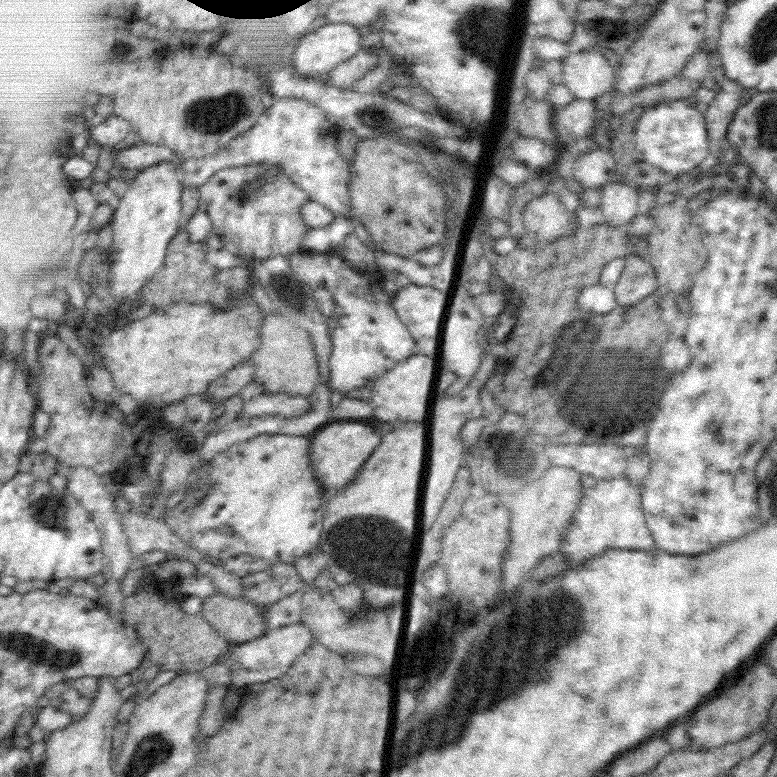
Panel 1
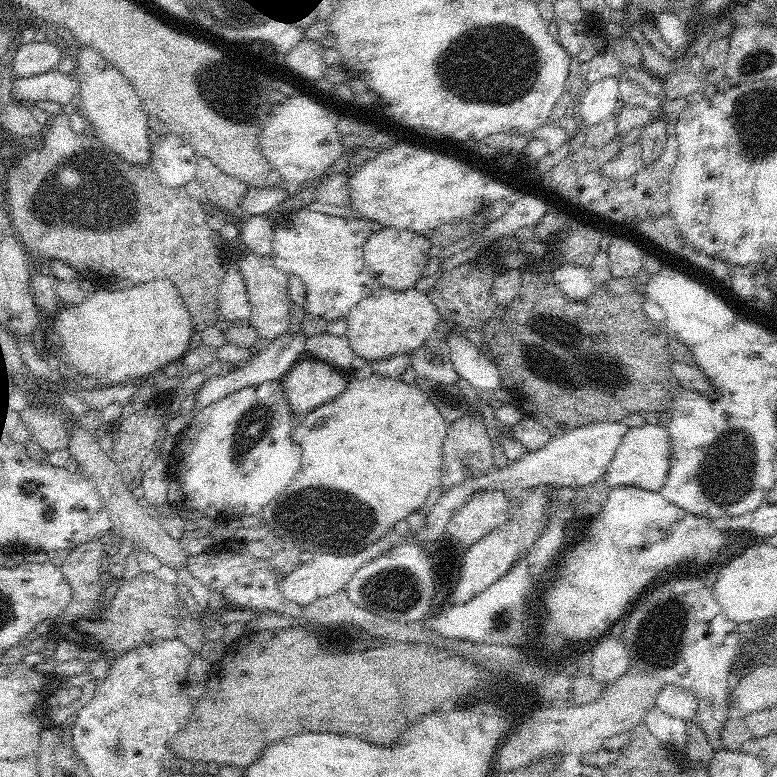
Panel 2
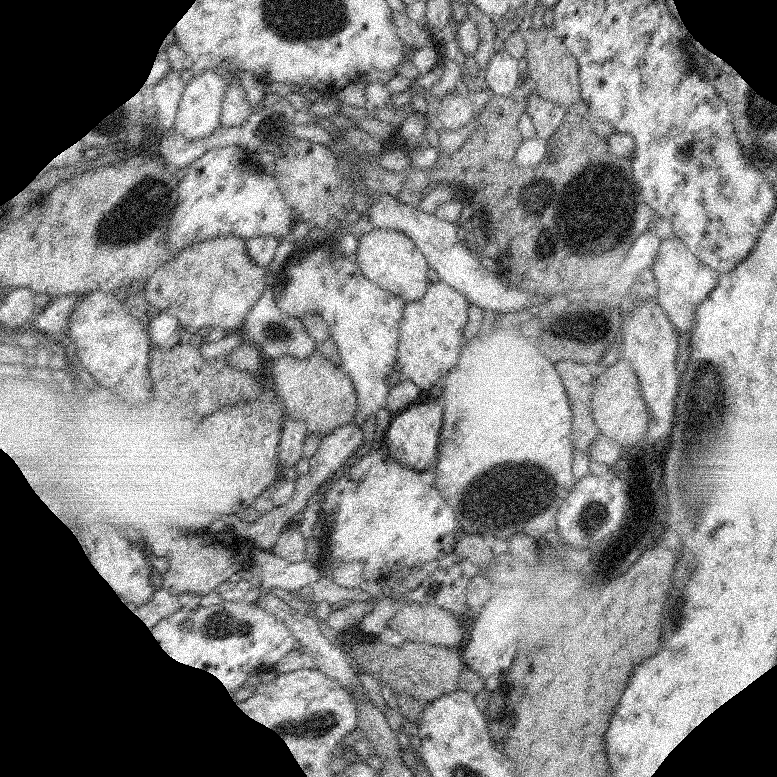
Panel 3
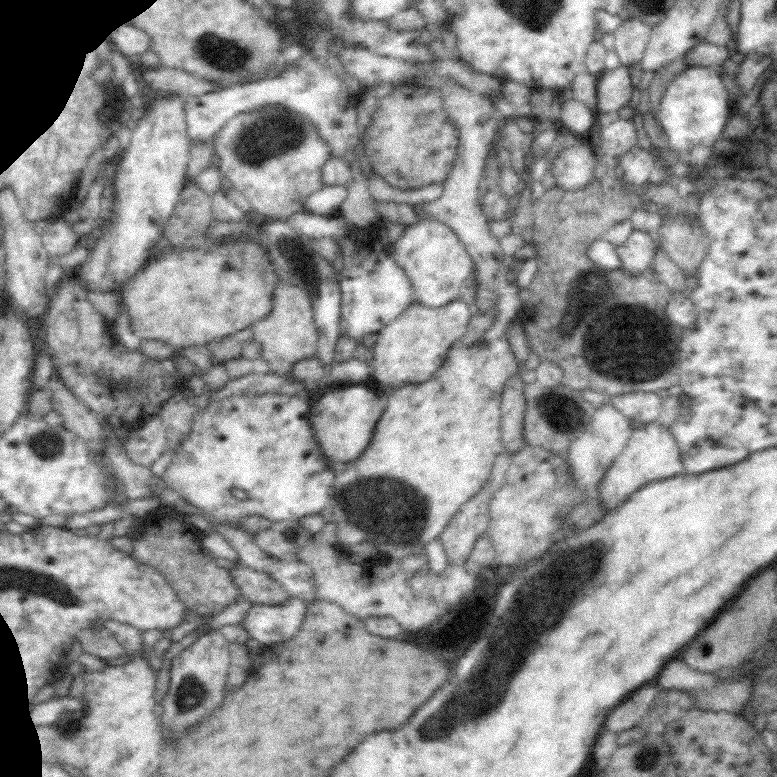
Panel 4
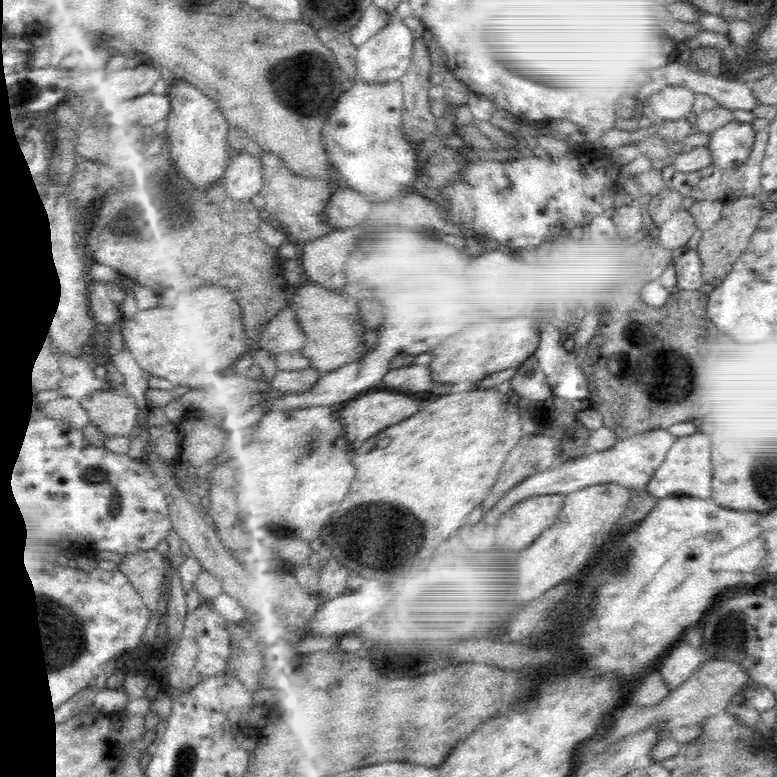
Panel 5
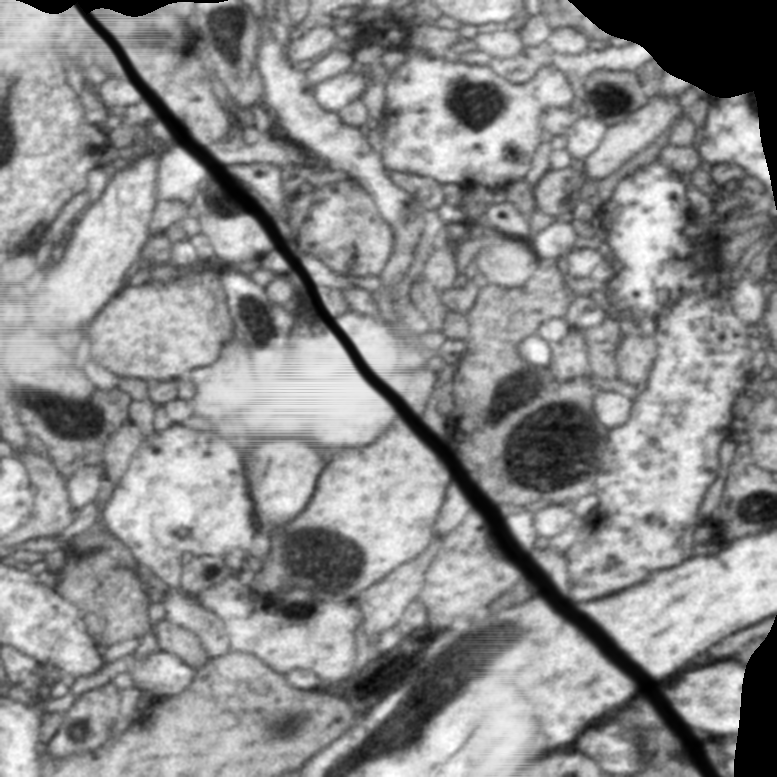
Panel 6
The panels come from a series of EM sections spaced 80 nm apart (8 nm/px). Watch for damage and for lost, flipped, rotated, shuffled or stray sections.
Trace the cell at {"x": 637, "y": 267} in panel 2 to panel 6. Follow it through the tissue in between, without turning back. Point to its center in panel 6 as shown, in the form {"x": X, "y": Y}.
{"x": 569, "y": 359}

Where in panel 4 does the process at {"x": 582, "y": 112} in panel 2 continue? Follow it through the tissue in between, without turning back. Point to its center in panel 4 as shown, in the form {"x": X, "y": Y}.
{"x": 630, "y": 40}

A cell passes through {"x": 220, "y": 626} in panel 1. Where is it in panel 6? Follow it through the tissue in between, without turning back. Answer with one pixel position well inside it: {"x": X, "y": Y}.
{"x": 172, "y": 638}

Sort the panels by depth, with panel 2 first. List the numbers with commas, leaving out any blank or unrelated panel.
2, 5, 3, 1, 4, 6

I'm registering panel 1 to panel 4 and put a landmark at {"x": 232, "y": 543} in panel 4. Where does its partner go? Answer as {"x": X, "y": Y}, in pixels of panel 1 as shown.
{"x": 223, "y": 584}

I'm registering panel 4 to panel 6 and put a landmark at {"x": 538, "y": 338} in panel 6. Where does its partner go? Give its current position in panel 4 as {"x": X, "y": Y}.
{"x": 601, "y": 240}

